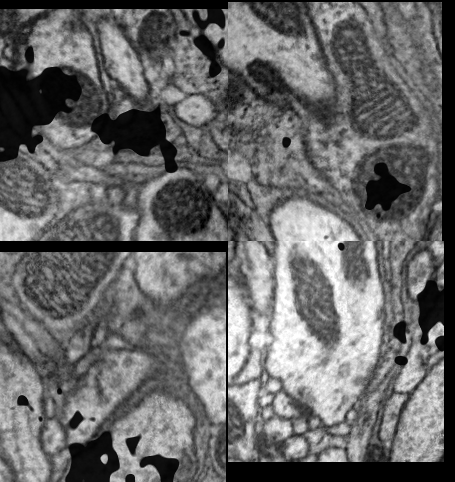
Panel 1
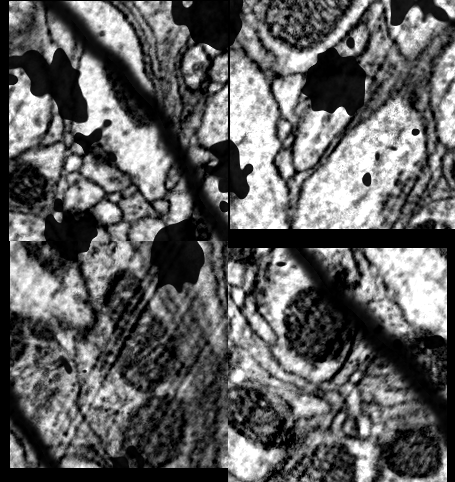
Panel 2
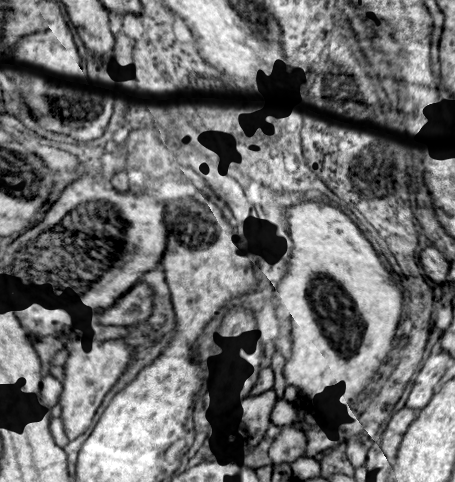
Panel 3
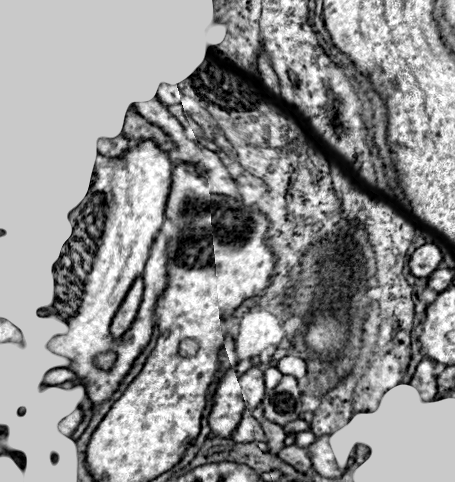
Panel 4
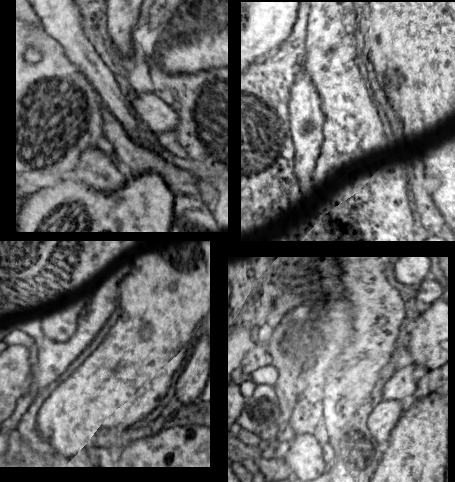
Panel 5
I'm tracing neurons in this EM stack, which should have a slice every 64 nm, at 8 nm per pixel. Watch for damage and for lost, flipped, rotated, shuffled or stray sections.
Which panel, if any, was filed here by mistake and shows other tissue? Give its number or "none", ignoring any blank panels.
none

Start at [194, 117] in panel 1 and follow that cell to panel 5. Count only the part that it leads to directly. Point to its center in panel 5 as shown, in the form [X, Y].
[162, 117]

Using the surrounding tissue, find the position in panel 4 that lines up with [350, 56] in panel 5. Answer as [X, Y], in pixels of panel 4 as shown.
[306, 19]

